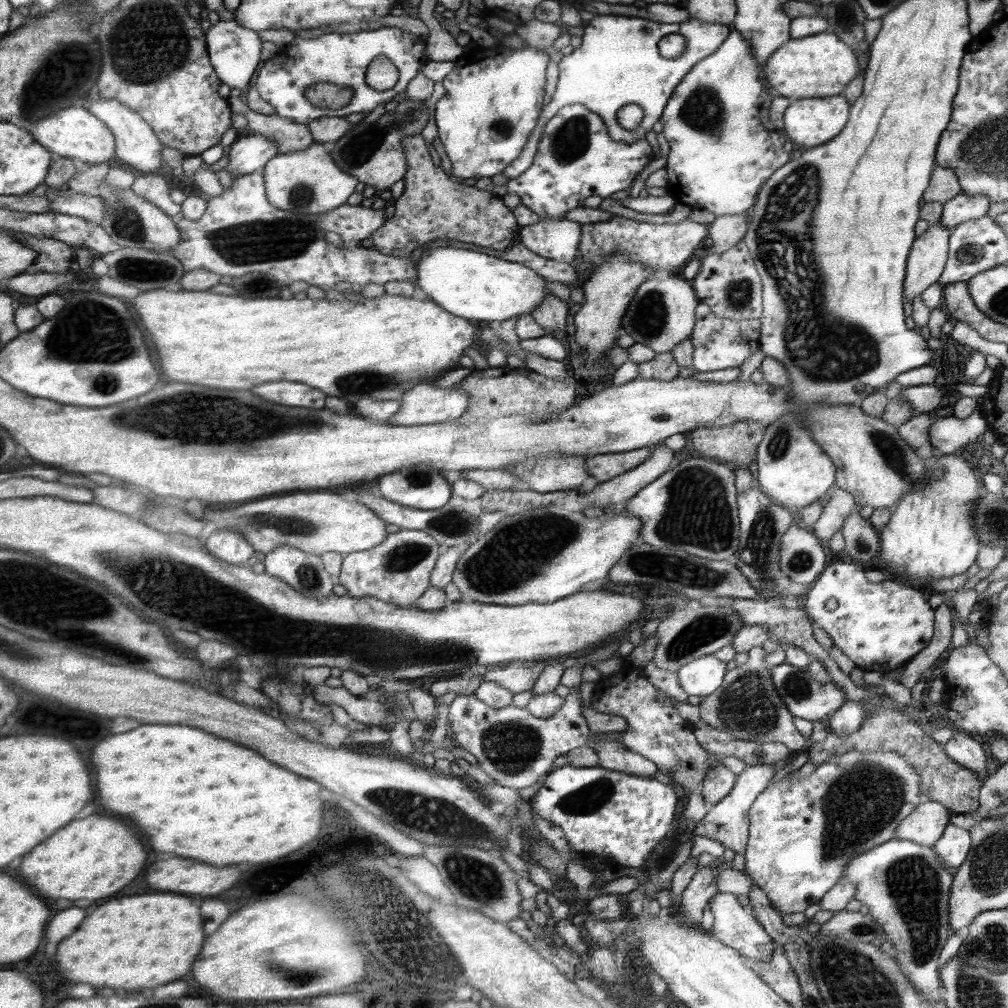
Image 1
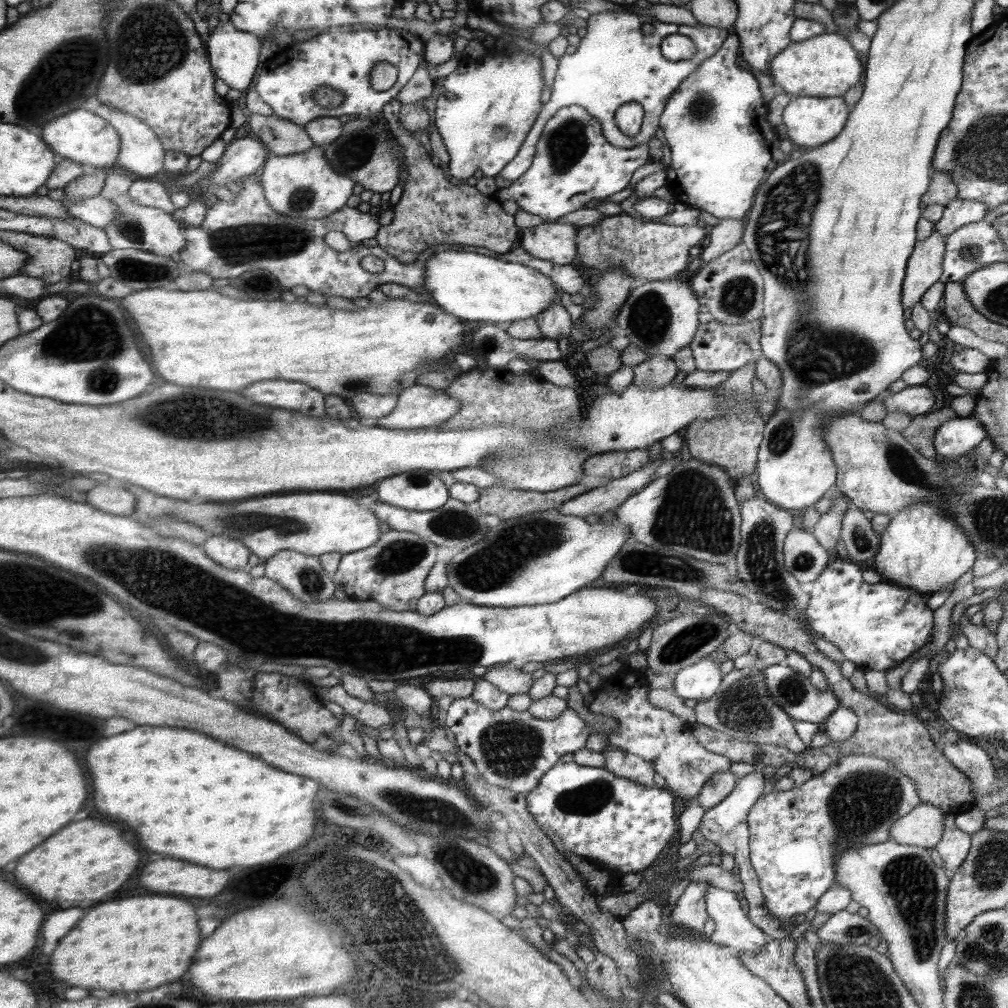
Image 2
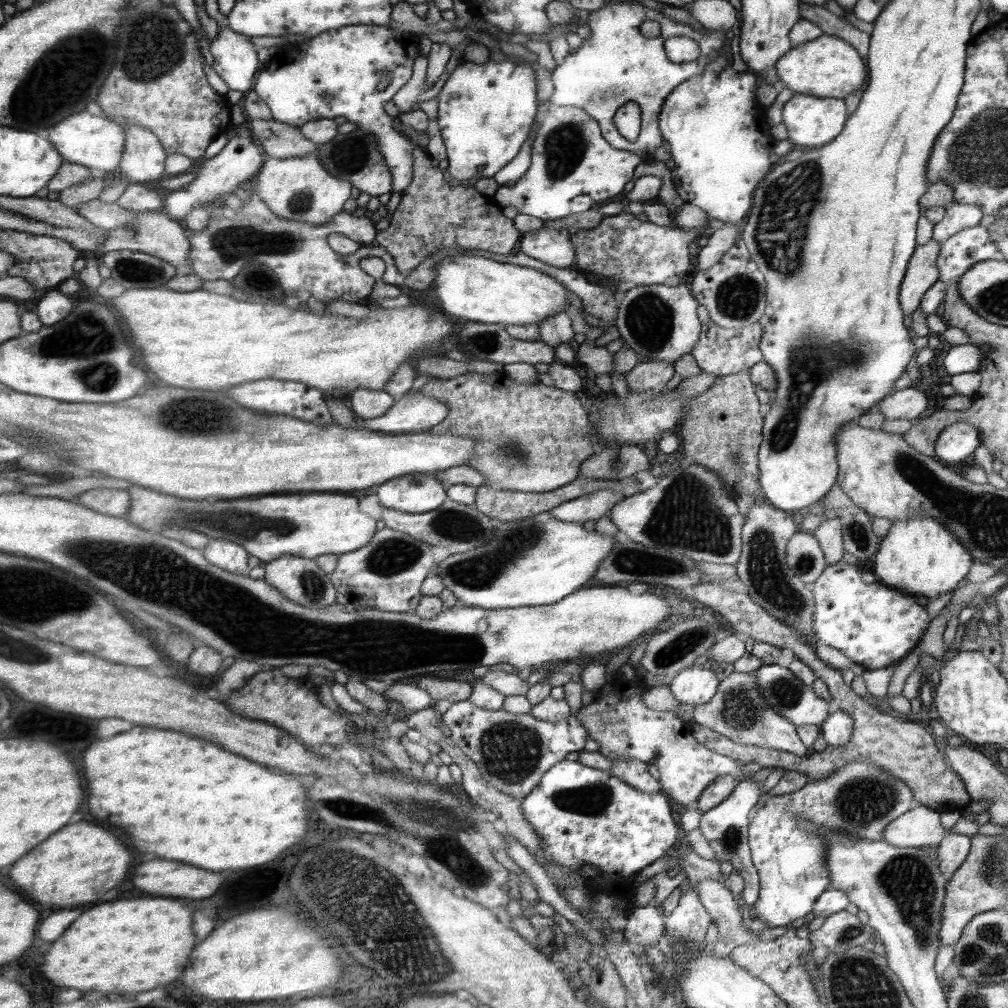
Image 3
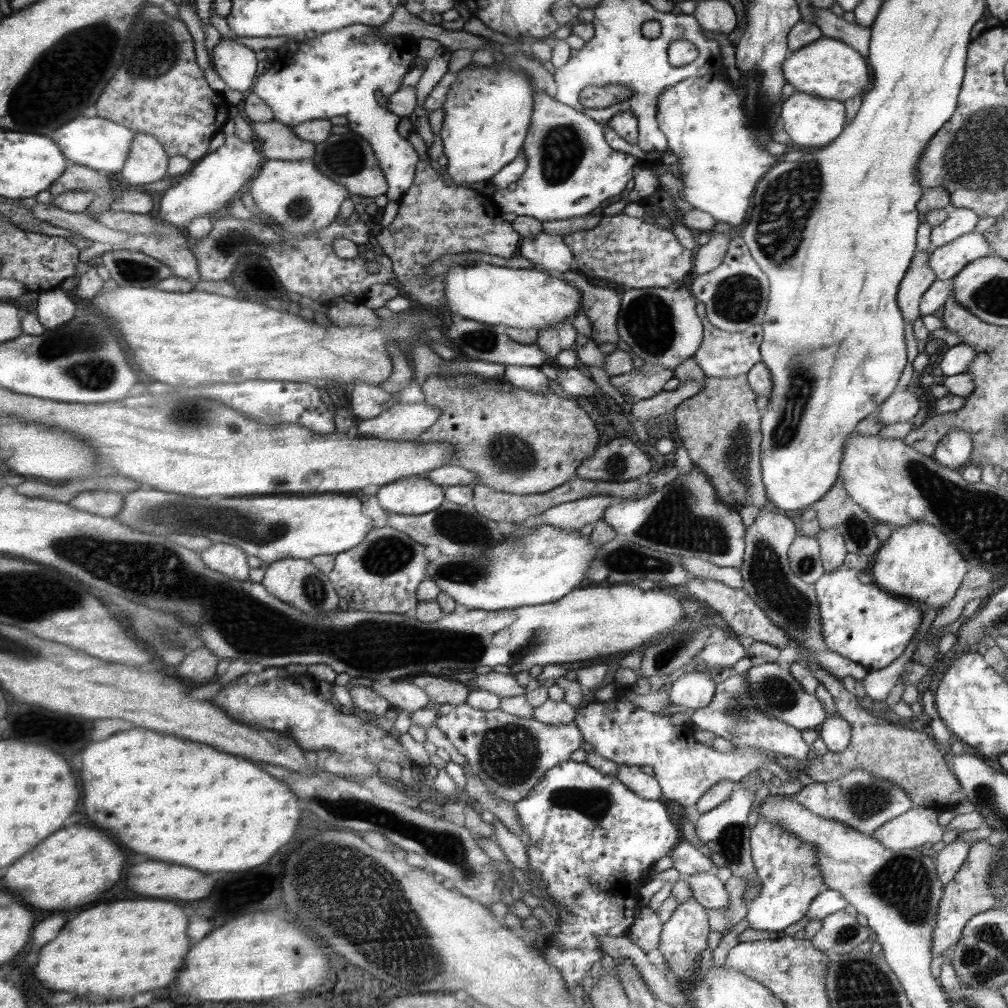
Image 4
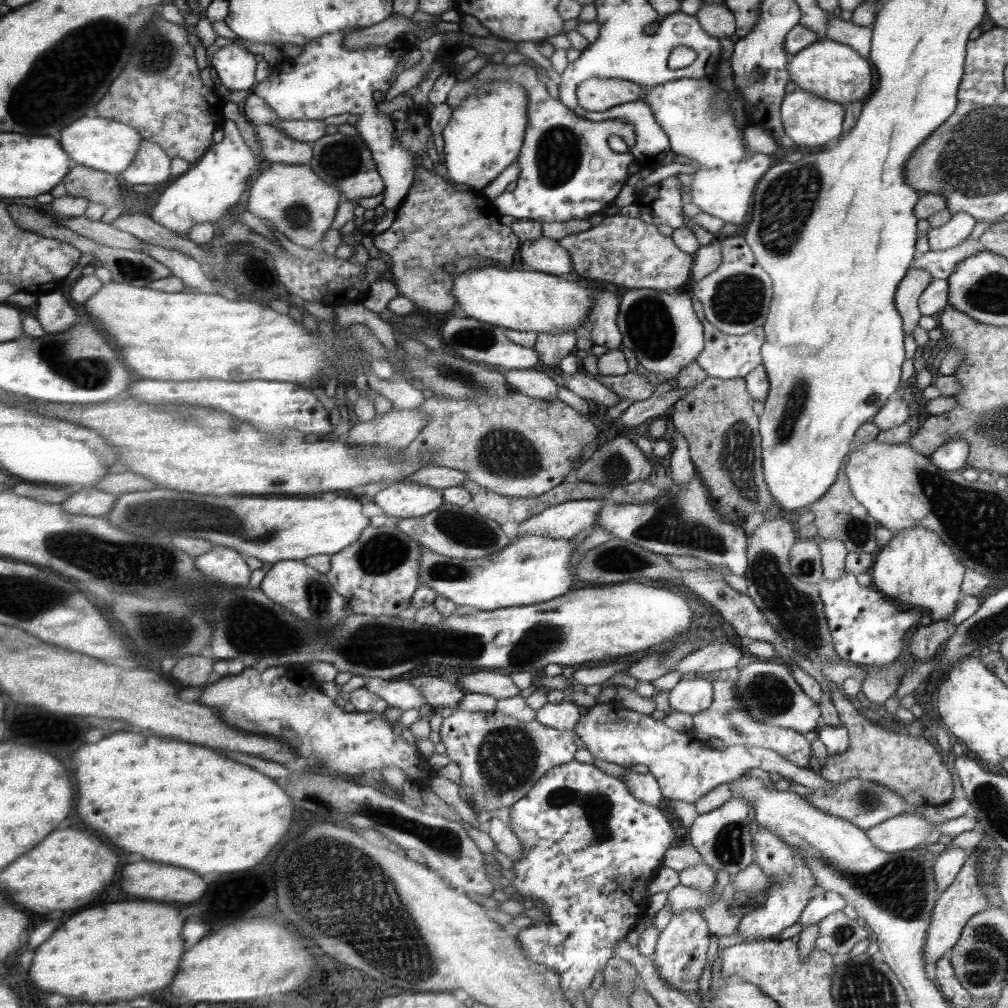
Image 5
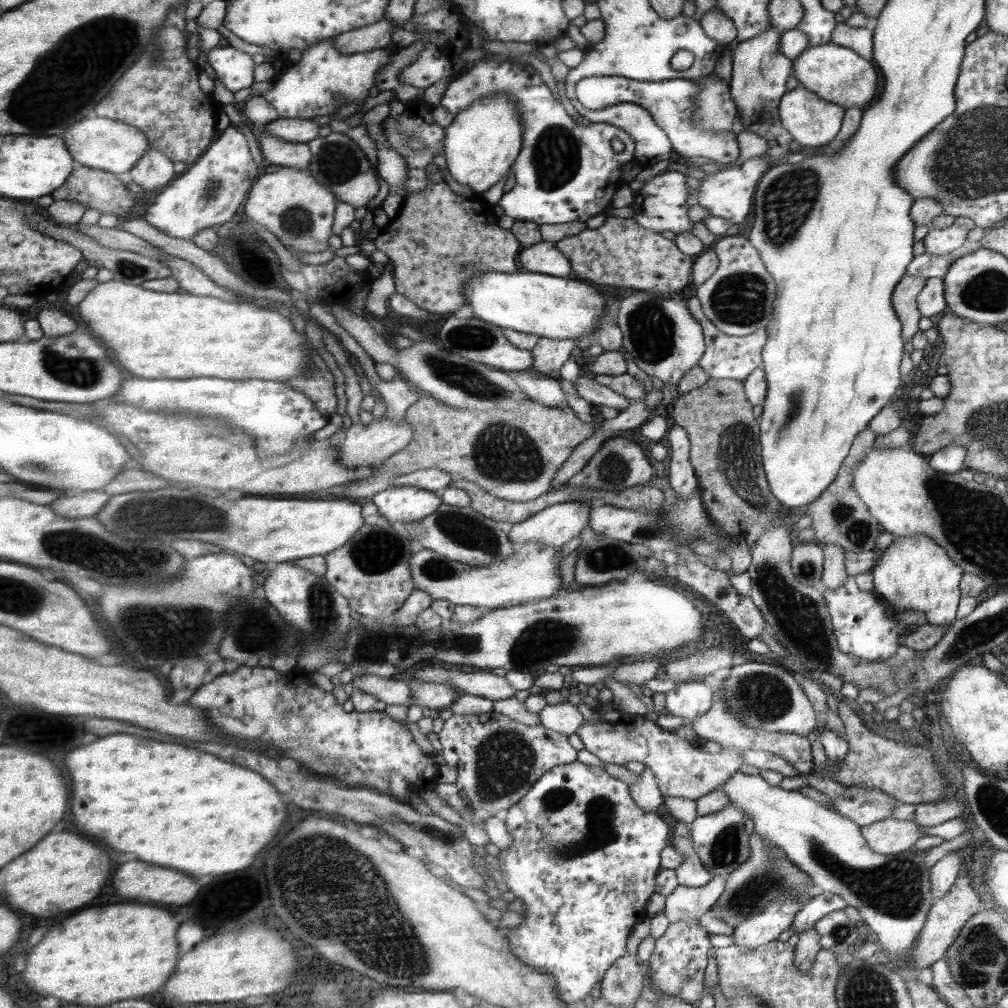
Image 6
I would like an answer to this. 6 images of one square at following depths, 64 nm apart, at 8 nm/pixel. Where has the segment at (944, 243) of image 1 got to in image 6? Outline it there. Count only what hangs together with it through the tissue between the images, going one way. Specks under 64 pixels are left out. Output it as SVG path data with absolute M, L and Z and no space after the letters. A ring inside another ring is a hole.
M905 276L893 292L893 307L897 311L898 318L902 321L902 335L906 343L911 341L919 331L918 321L923 316L917 297L920 296L921 290L925 288L926 280L927 278L924 276L919 278Z

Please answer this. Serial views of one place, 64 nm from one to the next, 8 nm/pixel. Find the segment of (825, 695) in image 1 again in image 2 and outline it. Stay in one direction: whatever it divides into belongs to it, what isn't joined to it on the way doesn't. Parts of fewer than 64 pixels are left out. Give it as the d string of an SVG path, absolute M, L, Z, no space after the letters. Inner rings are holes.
M781 663L764 666L765 680L768 684L769 694L777 704L790 716L793 721L804 721L817 724L827 721L829 717L840 707L840 701L830 689L825 692L817 690L812 682L802 674L796 674L788 665Z

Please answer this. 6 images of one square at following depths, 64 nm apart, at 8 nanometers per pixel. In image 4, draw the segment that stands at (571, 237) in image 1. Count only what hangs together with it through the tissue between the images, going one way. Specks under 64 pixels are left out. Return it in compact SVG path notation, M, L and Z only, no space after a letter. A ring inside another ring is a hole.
M536 234L531 238L524 238L521 254L530 260L539 270L553 273L568 272L572 269L572 250L565 244L563 236L556 234Z

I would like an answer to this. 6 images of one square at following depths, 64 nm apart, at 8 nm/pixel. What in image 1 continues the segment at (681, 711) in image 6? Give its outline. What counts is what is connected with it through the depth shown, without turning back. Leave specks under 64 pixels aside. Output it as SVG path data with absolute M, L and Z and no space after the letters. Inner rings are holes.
M712 653L680 667L677 676L688 697L699 696L703 699L721 689L726 671L726 663Z

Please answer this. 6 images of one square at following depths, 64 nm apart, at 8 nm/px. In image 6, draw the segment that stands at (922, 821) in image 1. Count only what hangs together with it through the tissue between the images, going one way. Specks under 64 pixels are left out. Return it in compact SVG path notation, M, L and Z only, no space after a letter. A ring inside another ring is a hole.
M888 818L884 821L861 828L861 834L866 842L878 854L898 854L908 851L915 846L923 836L920 827L912 820Z

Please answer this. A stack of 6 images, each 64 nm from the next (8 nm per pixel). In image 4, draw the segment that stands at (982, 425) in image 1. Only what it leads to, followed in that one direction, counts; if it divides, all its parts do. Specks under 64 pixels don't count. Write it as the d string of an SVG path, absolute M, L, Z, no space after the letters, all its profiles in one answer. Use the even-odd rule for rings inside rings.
M956 429L946 435L933 454L934 458L942 466L950 470L957 470L959 466L966 466L972 452L972 437L970 433Z

